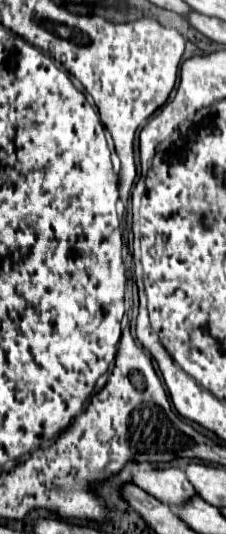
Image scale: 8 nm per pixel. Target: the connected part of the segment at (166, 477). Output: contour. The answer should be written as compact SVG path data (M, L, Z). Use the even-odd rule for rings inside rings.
M168 467L164 471L162 469L136 471L134 483L170 507L186 505L194 495L198 495L188 477L184 475L184 471L174 467Z

